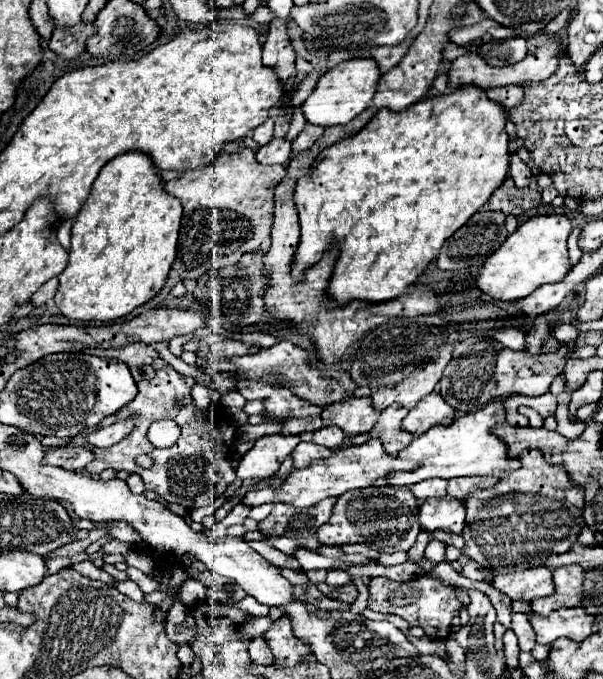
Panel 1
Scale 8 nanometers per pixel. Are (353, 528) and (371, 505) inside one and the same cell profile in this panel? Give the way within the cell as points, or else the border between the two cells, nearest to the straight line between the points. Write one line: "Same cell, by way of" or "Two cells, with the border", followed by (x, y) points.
Same cell, by way of (362, 518)

